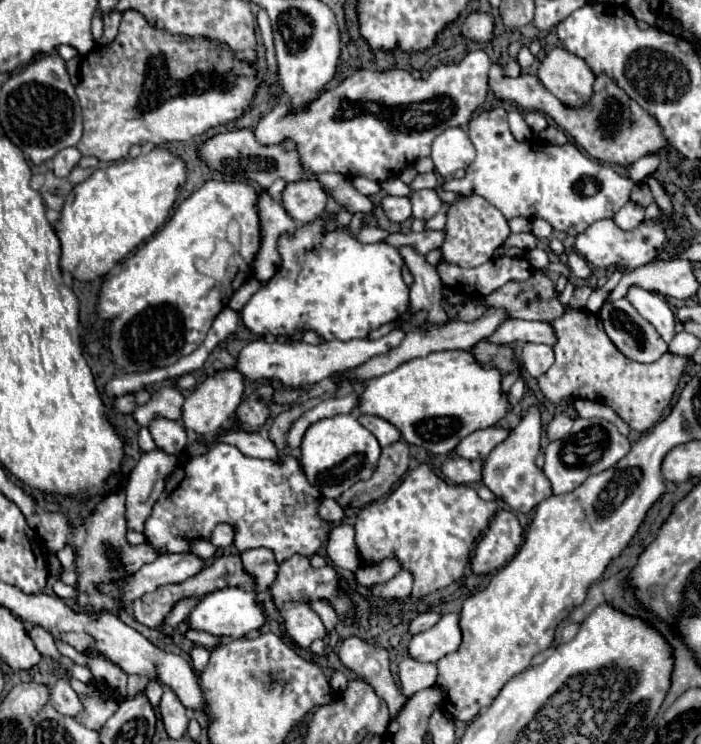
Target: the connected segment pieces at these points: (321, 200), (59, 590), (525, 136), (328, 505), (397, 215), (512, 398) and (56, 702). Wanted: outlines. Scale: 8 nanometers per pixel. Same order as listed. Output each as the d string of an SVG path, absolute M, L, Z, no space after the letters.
M303 180L287 184L283 196L281 196L285 212L297 222L297 224L309 224L323 216L327 194L321 190L319 182Z
M55 582L53 584L53 592L59 596L59 598L63 598L63 600L71 600L71 598L75 598L75 588L73 586L67 586L67 584L63 584L63 582Z
M517 110L509 112L509 128L511 128L511 134L513 134L519 142L527 142L527 140L533 136L533 132L531 132L529 126L527 126L527 122L523 120L523 114L517 112Z
M324 498L318 510L319 516L327 522L340 522L344 518L344 510L335 499Z
M385 196L381 202L385 214L393 222L405 222L411 218L411 202L409 198L395 198L395 196Z
M519 377L509 391L509 402L513 407L516 405L526 393L526 384L522 377Z
M57 680L49 686L49 704L65 716L75 716L81 712L81 700L67 680Z

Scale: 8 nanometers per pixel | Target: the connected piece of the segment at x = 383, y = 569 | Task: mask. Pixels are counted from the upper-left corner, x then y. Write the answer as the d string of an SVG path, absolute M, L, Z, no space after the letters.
M385 560L385 562L373 564L373 566L361 566L361 568L355 572L355 576L357 576L357 582L359 582L359 584L363 584L363 586L373 586L373 584L391 580L399 570L401 570L401 566L399 566L397 560Z

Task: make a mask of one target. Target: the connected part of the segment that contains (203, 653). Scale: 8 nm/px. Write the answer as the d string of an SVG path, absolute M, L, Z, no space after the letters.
M195 646L195 648L191 650L191 660L193 660L193 668L195 668L197 672L201 672L201 670L205 668L207 660L209 660L209 650L203 648L203 646Z

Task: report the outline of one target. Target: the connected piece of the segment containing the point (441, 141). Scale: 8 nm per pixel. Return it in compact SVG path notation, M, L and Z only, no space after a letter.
M453 128L445 130L445 134L439 134L433 140L431 158L435 162L435 170L443 178L449 178L453 172L467 168L473 162L475 148L463 128Z

